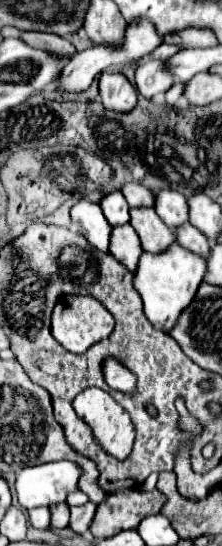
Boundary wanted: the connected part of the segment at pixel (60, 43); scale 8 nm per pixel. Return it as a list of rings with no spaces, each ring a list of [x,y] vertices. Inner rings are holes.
[[[19,32],[19,38],[27,42],[29,46],[35,46],[39,50],[47,50],[49,54],[59,54],[59,58],[71,58],[77,50],[75,46],[55,34],[45,34],[45,32]]]

